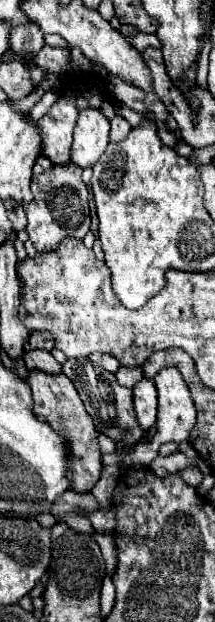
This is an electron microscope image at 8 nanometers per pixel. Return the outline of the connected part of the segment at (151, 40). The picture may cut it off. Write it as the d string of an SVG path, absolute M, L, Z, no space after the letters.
M134 34L134 36L126 36L126 38L130 40L130 46L134 46L138 52L142 52L146 46L160 48L158 38L154 34Z

